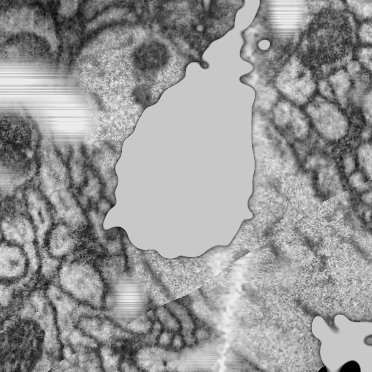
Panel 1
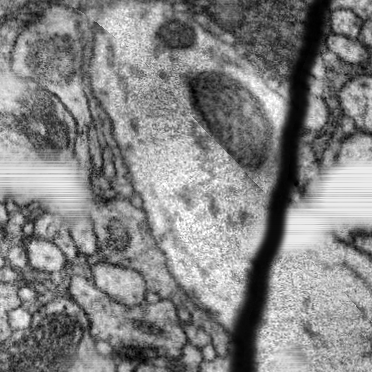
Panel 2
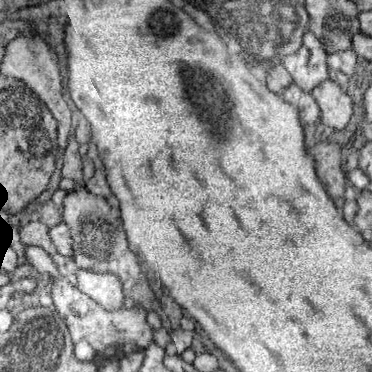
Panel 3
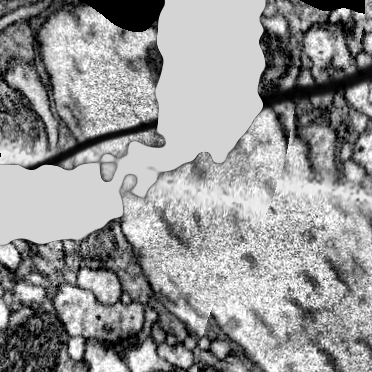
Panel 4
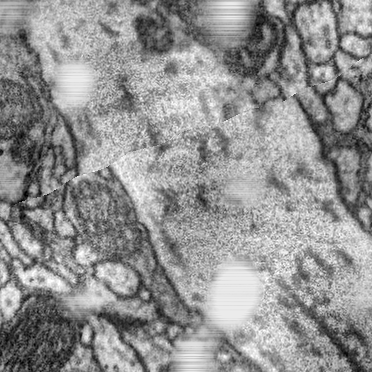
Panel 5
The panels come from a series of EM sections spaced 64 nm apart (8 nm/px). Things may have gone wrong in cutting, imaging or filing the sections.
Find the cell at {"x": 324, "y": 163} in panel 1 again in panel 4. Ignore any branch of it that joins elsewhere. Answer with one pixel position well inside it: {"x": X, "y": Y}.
{"x": 322, "y": 141}

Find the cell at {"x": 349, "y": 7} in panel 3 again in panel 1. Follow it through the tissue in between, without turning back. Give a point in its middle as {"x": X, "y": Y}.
{"x": 329, "y": 41}

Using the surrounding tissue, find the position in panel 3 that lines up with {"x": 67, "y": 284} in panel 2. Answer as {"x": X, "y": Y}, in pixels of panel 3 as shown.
{"x": 51, "y": 287}

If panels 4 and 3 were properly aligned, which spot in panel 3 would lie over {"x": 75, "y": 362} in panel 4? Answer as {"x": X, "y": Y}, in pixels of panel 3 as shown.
{"x": 77, "y": 367}

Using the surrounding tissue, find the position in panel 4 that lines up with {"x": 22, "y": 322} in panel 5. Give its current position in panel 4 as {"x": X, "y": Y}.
{"x": 9, "y": 339}

